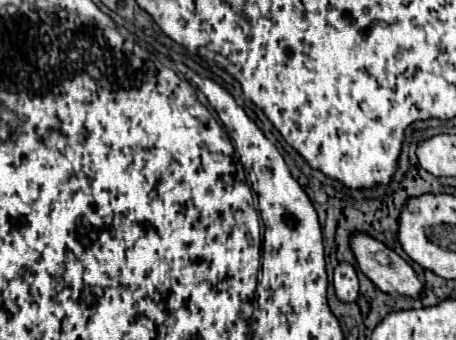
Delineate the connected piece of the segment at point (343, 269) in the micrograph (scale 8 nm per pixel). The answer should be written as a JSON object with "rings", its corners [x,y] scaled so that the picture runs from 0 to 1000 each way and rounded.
{"rings":[[[746,774],[732,791],[732,844],[746,885],[776,885],[785,874],[785,815],[781,791],[763,774]]]}

